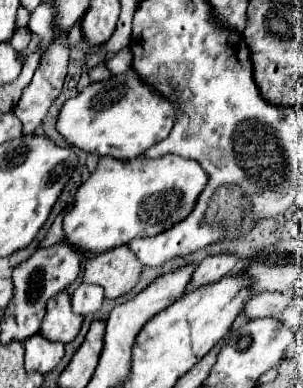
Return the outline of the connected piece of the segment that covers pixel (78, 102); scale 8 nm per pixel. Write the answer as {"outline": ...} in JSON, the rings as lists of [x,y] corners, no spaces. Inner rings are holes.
{"outline":[[[134,69],[126,71],[124,75],[118,75],[116,79],[110,77],[108,81],[90,83],[84,91],[80,91],[76,97],[68,99],[62,105],[62,113],[58,113],[58,119],[56,119],[56,131],[70,145],[86,153],[96,153],[100,157],[110,155],[120,161],[140,157],[150,145],[166,139],[172,125],[174,125],[174,107],[166,99],[162,99],[158,93],[154,93],[146,83],[142,83],[142,79],[138,79]]]}

